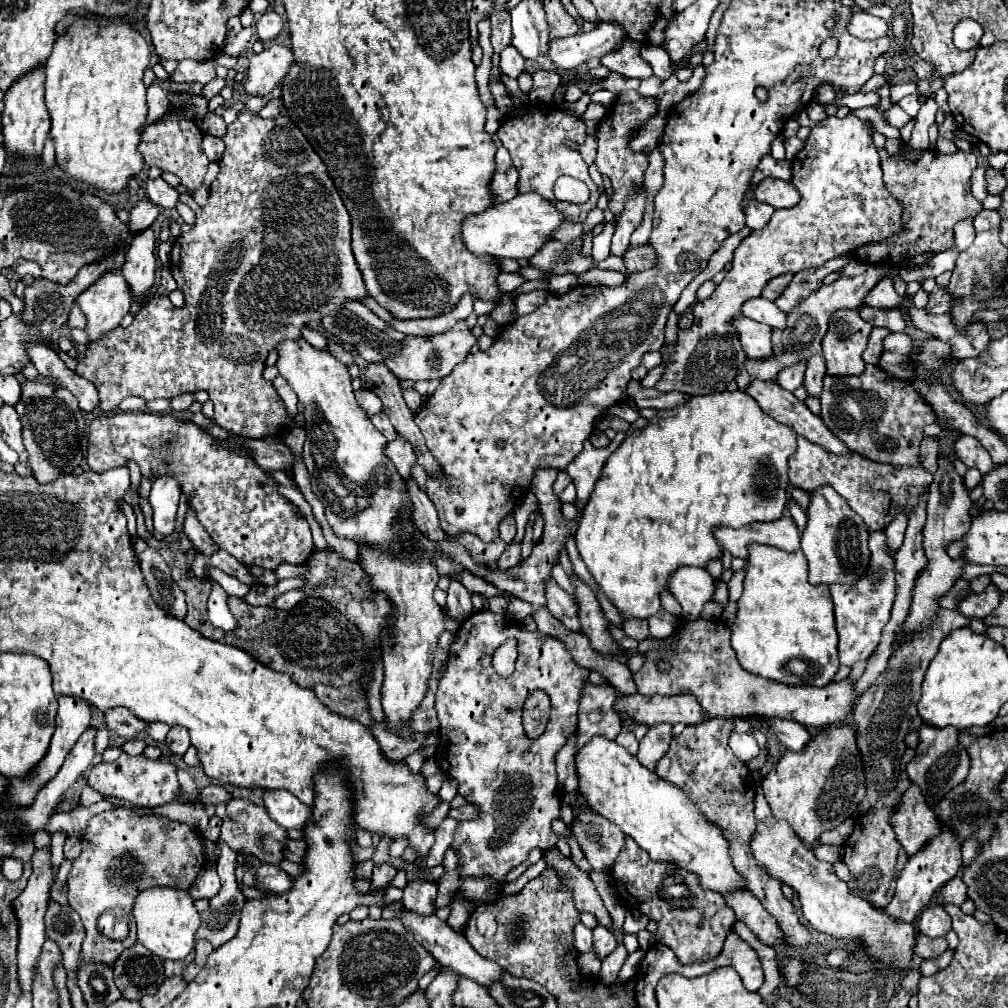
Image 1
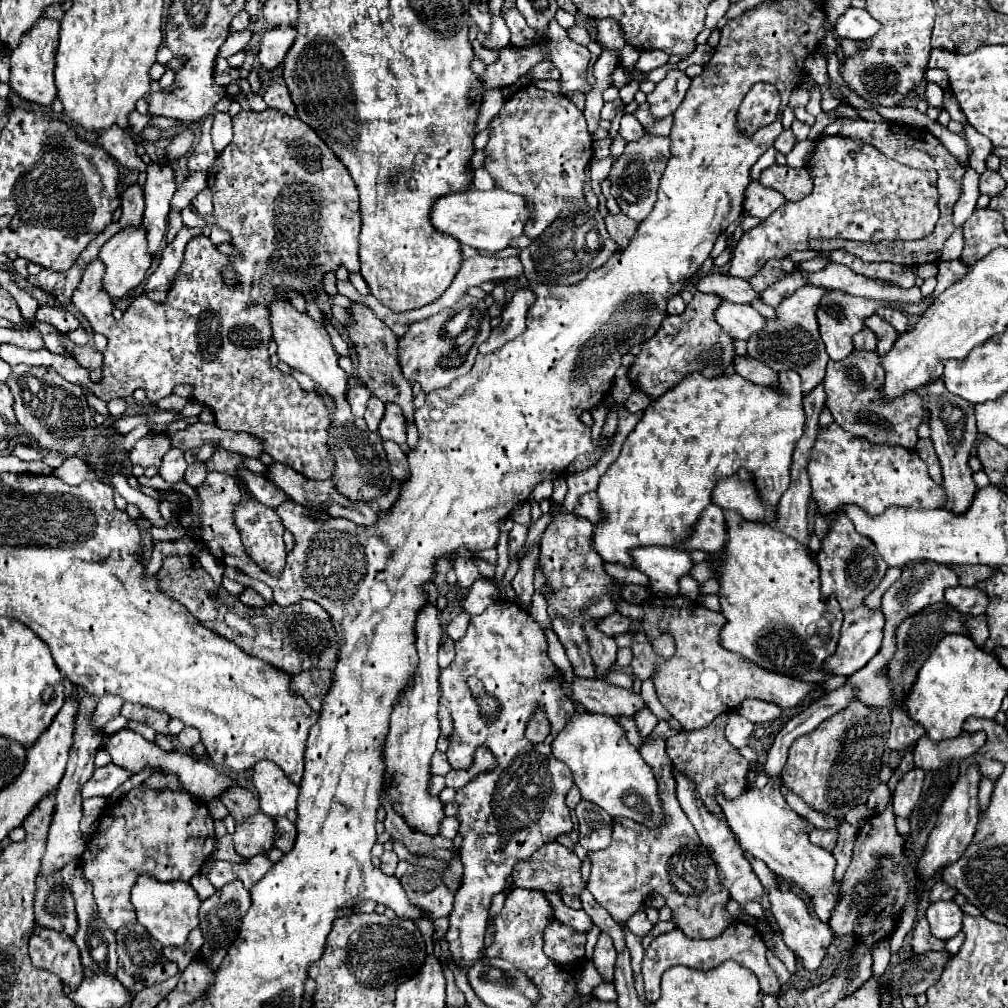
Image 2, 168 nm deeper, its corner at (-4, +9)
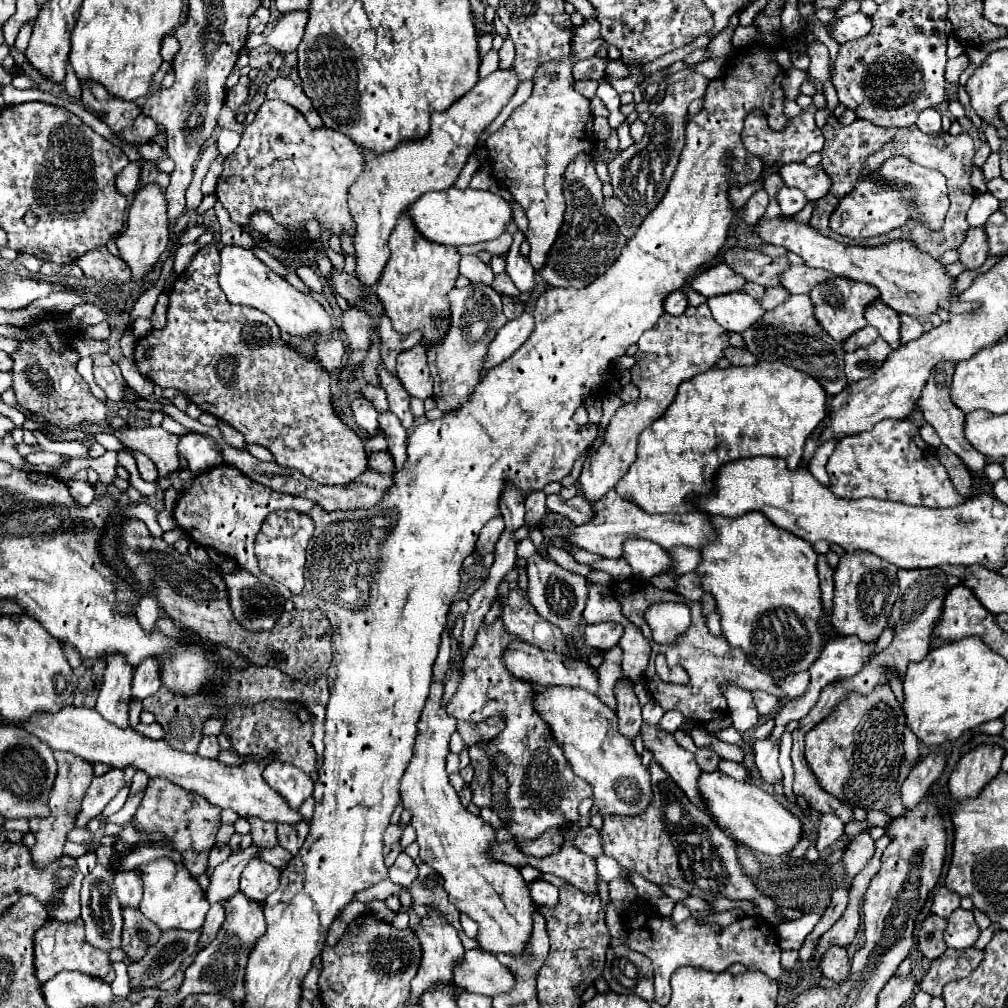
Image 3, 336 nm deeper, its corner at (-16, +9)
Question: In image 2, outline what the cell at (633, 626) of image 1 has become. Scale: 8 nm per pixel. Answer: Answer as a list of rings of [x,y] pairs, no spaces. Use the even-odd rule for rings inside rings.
[[[612,612],[610,616],[602,618],[596,628],[598,628],[600,632],[604,632],[606,636],[616,636],[616,634],[620,634],[620,632],[628,632],[630,622],[632,622],[630,618],[622,616],[622,614],[618,614],[618,612]]]

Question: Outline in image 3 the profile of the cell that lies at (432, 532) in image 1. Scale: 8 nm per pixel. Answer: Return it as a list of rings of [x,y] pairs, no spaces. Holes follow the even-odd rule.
[[[392,412],[380,414],[378,422],[380,422],[380,428],[386,434],[388,452],[394,456],[396,470],[402,470],[404,462],[406,462],[406,438],[408,438],[408,432],[404,432],[404,428],[400,426],[398,418]]]

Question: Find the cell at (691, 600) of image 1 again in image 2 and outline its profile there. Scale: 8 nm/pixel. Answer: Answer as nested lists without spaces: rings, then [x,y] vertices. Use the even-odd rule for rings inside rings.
[[[640,546],[632,552],[636,570],[644,572],[650,578],[652,592],[656,596],[676,596],[678,578],[688,574],[692,562],[686,550],[672,550],[660,546]]]

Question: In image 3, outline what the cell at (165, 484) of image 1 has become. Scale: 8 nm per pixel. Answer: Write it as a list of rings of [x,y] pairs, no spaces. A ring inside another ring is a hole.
[[[184,434],[178,444],[178,454],[187,461],[189,469],[195,475],[224,463],[212,444],[198,434]]]

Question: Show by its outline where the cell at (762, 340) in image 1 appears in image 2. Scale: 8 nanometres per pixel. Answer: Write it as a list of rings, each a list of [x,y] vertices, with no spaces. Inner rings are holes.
[[[720,302],[714,318],[732,338],[738,340],[748,340],[750,334],[764,328],[764,318],[750,304]]]

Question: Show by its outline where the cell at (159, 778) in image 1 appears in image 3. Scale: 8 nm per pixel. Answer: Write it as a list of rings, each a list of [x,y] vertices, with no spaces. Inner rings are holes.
[[[112,768],[110,772],[102,774],[102,776],[94,776],[90,788],[84,794],[82,810],[80,810],[80,818],[76,820],[76,826],[84,828],[88,824],[88,820],[94,818],[96,814],[100,814],[104,810],[104,806],[124,786],[126,786],[126,780],[124,780],[124,770],[122,768]]]

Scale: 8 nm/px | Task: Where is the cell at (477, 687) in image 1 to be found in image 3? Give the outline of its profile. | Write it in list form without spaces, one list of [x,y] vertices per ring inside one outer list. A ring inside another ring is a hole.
[[[496,618],[490,626],[480,624],[474,644],[464,656],[464,678],[458,684],[456,694],[448,702],[446,710],[458,720],[484,720],[494,714],[506,716],[506,728],[490,742],[478,742],[470,746],[470,766],[476,776],[470,782],[472,804],[478,808],[494,810],[494,792],[492,792],[492,766],[496,766],[508,780],[506,804],[508,804],[508,822],[502,820],[502,826],[514,836],[514,844],[536,840],[550,828],[564,828],[566,824],[576,824],[580,820],[578,804],[592,796],[592,788],[586,780],[578,778],[568,760],[564,758],[552,730],[542,716],[534,710],[536,690],[530,682],[514,678],[504,666],[504,650],[510,642],[520,640],[504,628],[502,618]]]

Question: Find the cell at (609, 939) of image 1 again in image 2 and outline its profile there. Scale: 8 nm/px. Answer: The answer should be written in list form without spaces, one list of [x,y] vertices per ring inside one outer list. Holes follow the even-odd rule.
[[[600,934],[596,948],[594,948],[594,958],[592,958],[598,974],[602,976],[604,982],[614,982],[614,964],[616,964],[616,950],[612,946],[612,938],[608,934]]]

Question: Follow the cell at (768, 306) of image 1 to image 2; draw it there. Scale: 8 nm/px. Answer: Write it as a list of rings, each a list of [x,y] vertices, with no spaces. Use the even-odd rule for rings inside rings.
[[[710,272],[702,276],[696,282],[696,290],[704,294],[716,294],[720,300],[730,300],[740,304],[748,304],[754,298],[760,298],[760,294],[754,292],[746,280],[734,278],[728,272]]]

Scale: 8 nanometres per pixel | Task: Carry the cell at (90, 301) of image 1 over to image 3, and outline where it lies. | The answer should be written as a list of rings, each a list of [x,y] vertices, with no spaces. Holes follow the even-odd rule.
[[[146,186],[136,190],[132,208],[128,212],[128,228],[116,240],[120,258],[128,264],[132,272],[132,280],[140,282],[154,270],[162,252],[168,246],[168,240],[170,240],[170,224],[166,218],[166,202],[164,202],[162,190],[158,186]]]

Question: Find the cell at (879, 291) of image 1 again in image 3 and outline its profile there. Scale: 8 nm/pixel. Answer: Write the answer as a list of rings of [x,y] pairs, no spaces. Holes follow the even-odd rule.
[[[790,266],[790,270],[784,272],[782,286],[792,294],[808,294],[816,284],[822,284],[830,278],[836,276],[828,274],[826,270],[812,270],[810,266]]]

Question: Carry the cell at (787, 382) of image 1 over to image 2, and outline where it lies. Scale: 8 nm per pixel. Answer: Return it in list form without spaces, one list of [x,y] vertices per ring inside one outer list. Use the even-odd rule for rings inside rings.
[[[782,371],[778,373],[778,388],[764,388],[758,386],[754,382],[748,382],[746,378],[732,374],[732,376],[716,376],[716,378],[704,378],[702,374],[686,374],[686,378],[682,378],[682,382],[678,386],[674,386],[672,390],[668,390],[666,394],[662,394],[660,398],[656,398],[646,410],[644,416],[640,418],[640,422],[634,426],[634,430],[628,434],[628,438],[624,440],[622,452],[616,458],[616,462],[606,470],[606,474],[600,478],[600,486],[598,486],[598,498],[600,498],[600,506],[604,510],[604,520],[600,520],[596,532],[594,532],[594,550],[600,554],[602,560],[606,562],[614,562],[614,564],[622,564],[626,568],[632,568],[632,558],[630,558],[630,550],[636,546],[674,546],[678,548],[684,538],[688,536],[688,530],[692,528],[692,524],[698,520],[700,512],[710,504],[710,492],[716,486],[716,482],[720,478],[728,478],[734,476],[742,466],[746,466],[746,470],[754,476],[756,488],[762,496],[762,500],[770,506],[776,506],[780,496],[788,490],[790,484],[790,464],[792,464],[792,452],[796,448],[796,442],[800,440],[800,434],[804,432],[804,422],[806,422],[806,414],[802,408],[801,378],[794,371]]]

